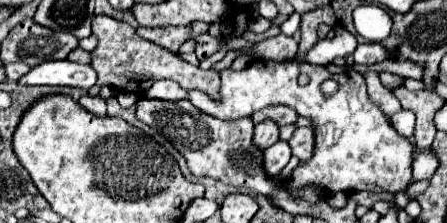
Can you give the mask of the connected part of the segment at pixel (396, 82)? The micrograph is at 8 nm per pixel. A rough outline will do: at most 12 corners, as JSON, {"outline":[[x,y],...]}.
{"outline":[[385,72],[381,74],[381,84],[395,90],[405,84],[403,76]]}

